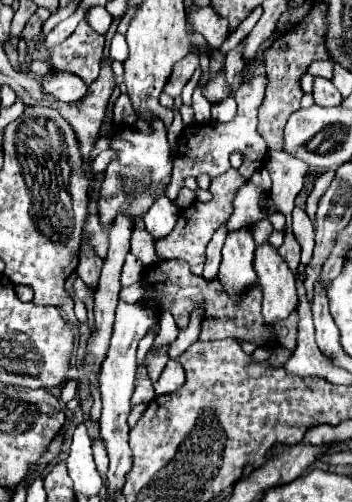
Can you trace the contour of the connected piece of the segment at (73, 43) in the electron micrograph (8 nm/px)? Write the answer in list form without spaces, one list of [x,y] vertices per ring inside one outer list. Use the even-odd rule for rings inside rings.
[[[32,16],[32,18],[30,18],[30,22],[26,24],[24,32],[22,32],[24,40],[28,42],[28,50],[30,50],[32,58],[46,58],[46,56],[50,56],[50,60],[52,60],[52,68],[74,72],[74,74],[78,74],[86,84],[92,84],[92,82],[98,78],[98,72],[100,72],[102,50],[104,50],[104,42],[106,42],[106,40],[104,40],[104,36],[96,34],[96,32],[94,32],[86,22],[80,22],[80,24],[78,24],[78,28],[74,30],[74,34],[70,34],[70,36],[68,36],[62,44],[58,44],[52,52],[46,52],[44,44],[40,44],[38,48],[32,44],[32,40],[36,40],[36,38],[38,38],[38,34],[40,34],[40,26],[42,26],[40,18],[38,18],[38,16]]]

